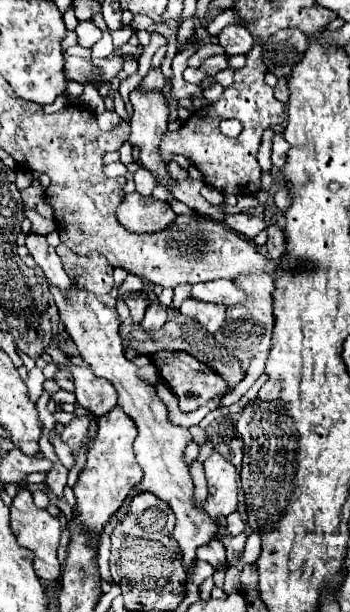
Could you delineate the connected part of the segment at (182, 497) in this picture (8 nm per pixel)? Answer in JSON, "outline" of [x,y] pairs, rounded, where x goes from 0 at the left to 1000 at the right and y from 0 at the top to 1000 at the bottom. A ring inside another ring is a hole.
{"outline":[[[143,469],[143,475],[171,505],[171,521],[183,528],[189,541],[200,544],[200,551],[211,554],[234,587],[263,600],[263,606],[280,616],[297,616],[326,629],[326,636],[337,639],[337,662],[354,668],[360,678],[371,678],[383,685],[383,691],[394,698],[394,714],[383,721],[383,740],[389,740],[394,760],[411,770],[411,779],[400,786],[400,796],[389,802],[377,802],[366,812],[377,815],[400,802],[434,802],[434,806],[446,806],[446,812],[469,815],[486,825],[486,832],[503,842],[497,881],[514,891],[520,920],[526,920],[526,930],[537,933],[560,913],[560,897],[571,891],[594,887],[623,871],[617,851],[606,851],[583,838],[583,832],[566,832],[549,825],[554,789],[537,773],[537,760],[520,750],[531,727],[549,721],[543,708],[520,698],[491,698],[480,691],[474,662],[451,652],[440,632],[389,613],[394,600],[354,583],[354,564],[349,564],[349,554],[337,544],[343,521],[331,511],[331,489],[320,482],[269,482],[269,479],[223,475],[211,469],[200,479],[200,489],[183,492],[183,485],[171,482],[166,472]]]}

